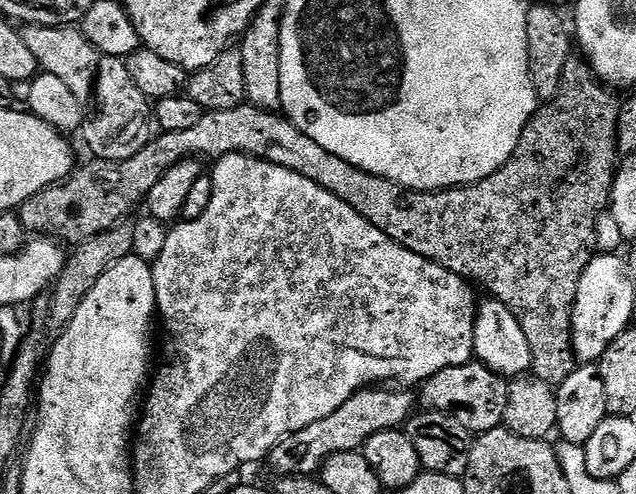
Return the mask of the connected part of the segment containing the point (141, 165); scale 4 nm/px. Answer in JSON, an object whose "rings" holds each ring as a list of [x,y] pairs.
{"rings":[[[571,59],[567,61],[562,72],[562,84],[558,86],[558,93],[551,101],[545,102],[545,104],[537,109],[534,112],[534,118],[523,127],[522,134],[518,140],[518,146],[510,157],[510,162],[504,167],[500,167],[500,171],[496,171],[488,179],[480,179],[471,185],[460,185],[457,189],[436,189],[433,193],[419,193],[416,189],[403,189],[401,185],[392,183],[388,179],[366,173],[363,169],[358,169],[355,165],[348,164],[344,159],[324,151],[318,143],[308,139],[308,135],[304,135],[290,121],[287,121],[285,116],[279,115],[274,111],[255,109],[253,105],[243,103],[233,107],[225,107],[226,109],[218,109],[215,113],[210,113],[210,111],[203,112],[200,123],[196,123],[196,127],[192,127],[189,131],[159,132],[157,136],[146,142],[146,145],[140,152],[123,161],[99,161],[94,159],[89,162],[91,165],[79,164],[67,180],[59,181],[57,185],[32,195],[32,199],[25,201],[21,209],[17,210],[17,215],[22,220],[22,226],[27,234],[49,237],[59,243],[65,243],[67,246],[73,247],[80,244],[84,239],[92,239],[92,235],[100,235],[104,231],[108,231],[113,225],[123,224],[129,218],[126,216],[137,205],[139,208],[145,202],[148,191],[152,191],[152,187],[156,187],[156,182],[160,180],[160,175],[164,175],[164,171],[168,171],[168,167],[176,167],[176,163],[191,159],[207,159],[206,157],[217,159],[219,157],[227,157],[233,153],[247,153],[250,157],[259,157],[261,161],[267,161],[280,167],[288,167],[288,171],[296,171],[300,175],[304,175],[304,179],[312,179],[312,183],[324,187],[324,191],[328,191],[333,197],[339,197],[353,213],[359,213],[366,220],[369,228],[384,231],[384,235],[388,235],[388,239],[392,239],[398,245],[403,245],[415,258],[423,257],[424,260],[431,261],[434,265],[439,265],[442,268],[439,270],[455,277],[463,278],[467,282],[475,283],[474,281],[479,281],[490,292],[487,294],[493,300],[504,303],[504,307],[508,307],[508,311],[512,311],[512,315],[520,323],[520,327],[524,331],[524,339],[528,339],[528,351],[532,351],[533,376],[539,377],[544,383],[557,387],[564,383],[564,379],[568,379],[568,375],[576,367],[576,358],[570,343],[570,307],[574,301],[580,275],[586,269],[586,265],[590,262],[592,256],[590,248],[594,245],[594,220],[597,219],[598,212],[601,209],[603,212],[610,204],[610,189],[613,187],[616,172],[614,157],[616,158],[616,128],[618,125],[618,110],[620,108],[619,98],[616,99],[613,96],[617,97],[591,73],[590,66],[586,64],[585,60]]]}

